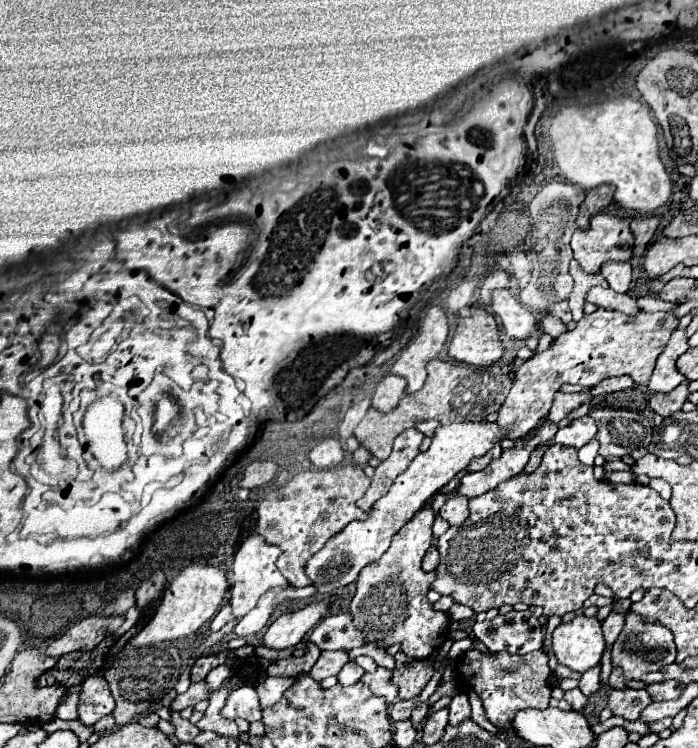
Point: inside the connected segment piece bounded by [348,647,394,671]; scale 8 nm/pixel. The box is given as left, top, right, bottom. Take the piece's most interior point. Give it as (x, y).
(380, 656)

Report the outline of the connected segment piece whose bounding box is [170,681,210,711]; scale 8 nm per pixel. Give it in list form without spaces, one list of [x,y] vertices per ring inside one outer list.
[[[206,681],[192,683],[186,693],[176,695],[176,699],[174,699],[172,705],[170,705],[170,711],[182,711],[182,709],[186,709],[186,707],[194,707],[198,701],[208,699],[208,697],[210,697],[210,687],[208,687]]]

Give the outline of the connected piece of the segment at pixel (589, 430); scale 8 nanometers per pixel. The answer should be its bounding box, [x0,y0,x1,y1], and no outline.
[554,415,596,449]

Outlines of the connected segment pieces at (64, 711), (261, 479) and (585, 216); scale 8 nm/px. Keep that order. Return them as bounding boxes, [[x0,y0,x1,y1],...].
[[56,691,78,719],[240,461,278,489],[576,185,614,231]]

